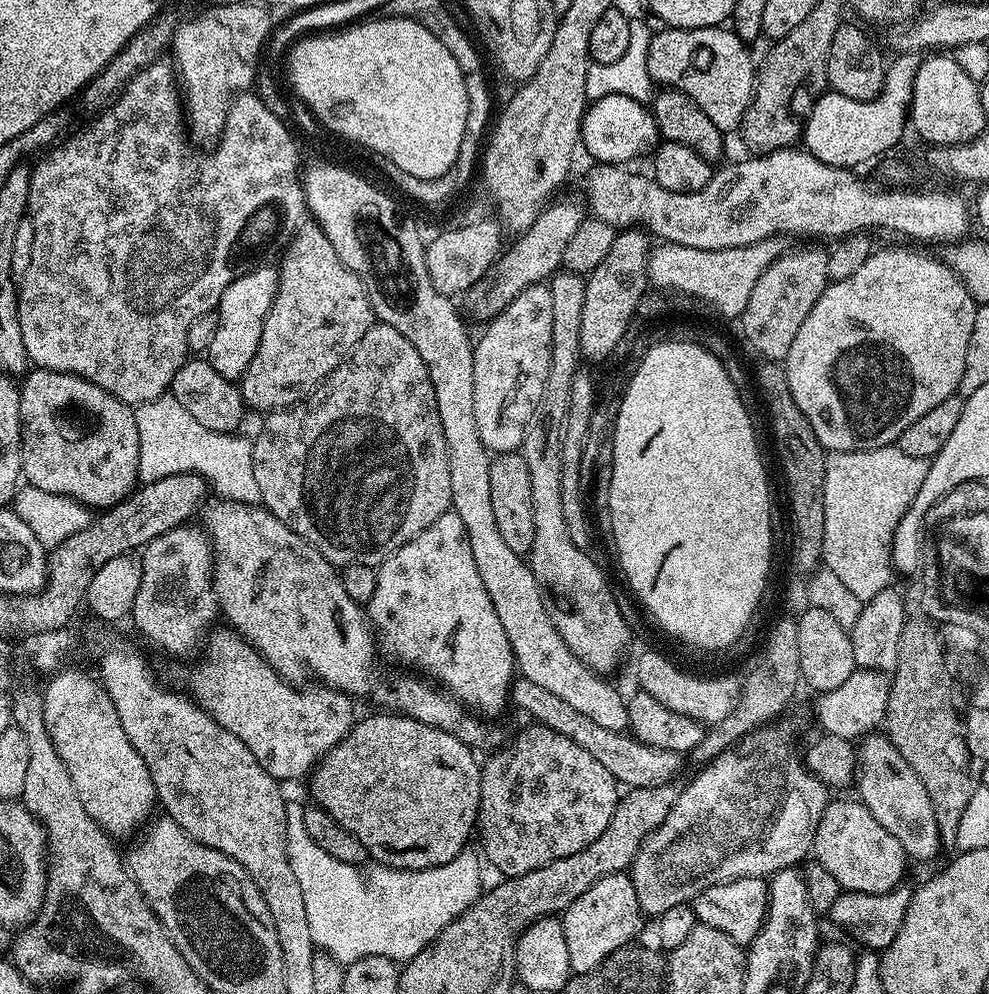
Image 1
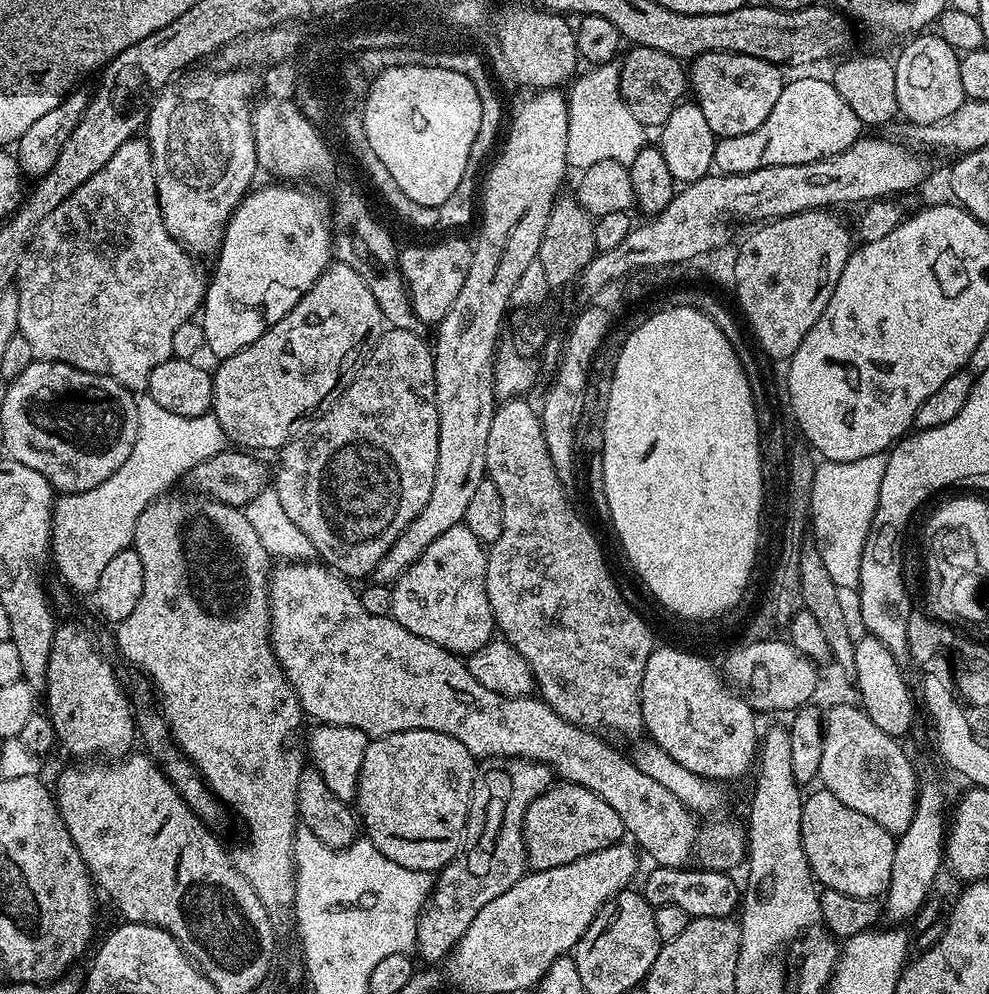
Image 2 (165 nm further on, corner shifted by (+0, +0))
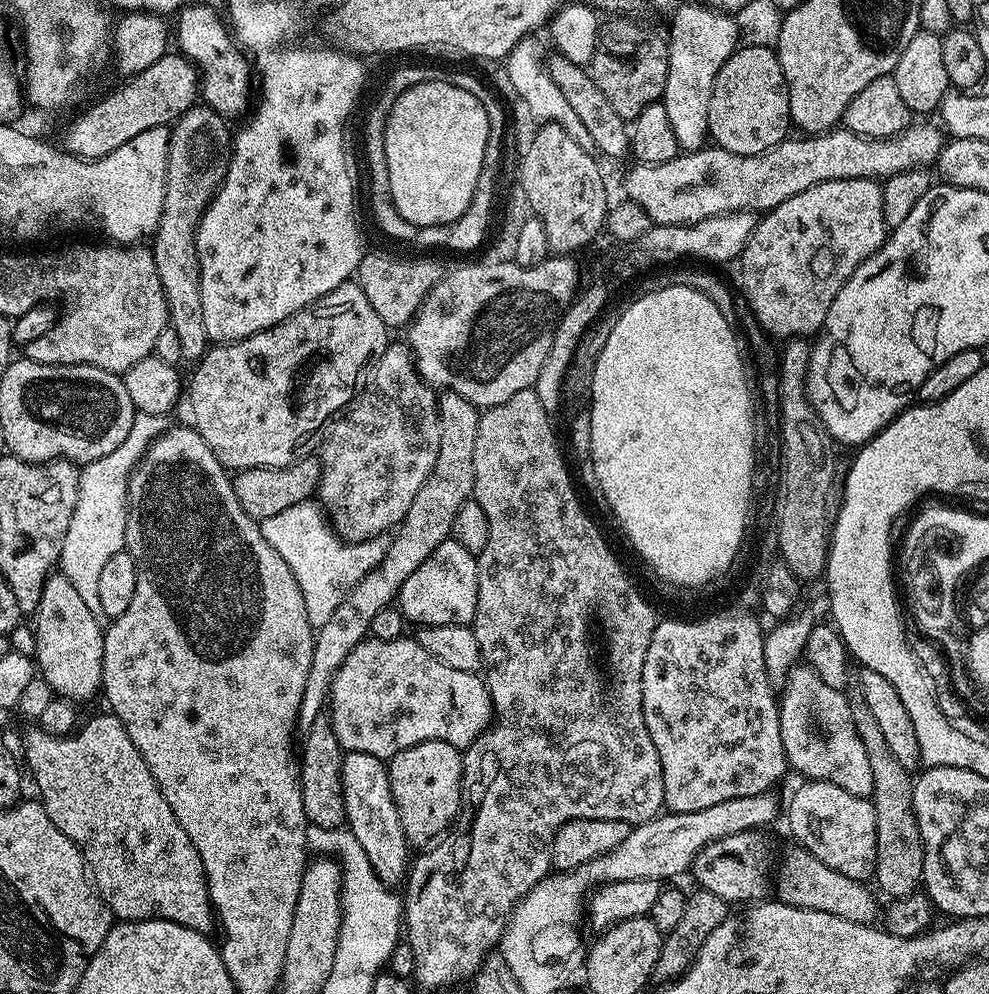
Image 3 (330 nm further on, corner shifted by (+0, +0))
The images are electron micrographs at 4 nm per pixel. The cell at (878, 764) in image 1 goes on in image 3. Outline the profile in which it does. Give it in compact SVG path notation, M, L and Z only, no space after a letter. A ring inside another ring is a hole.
M797 666L788 675L788 681L782 685L778 703L782 746L788 755L789 765L793 769L797 768L808 780L825 780L834 786L842 786L842 790L850 790L850 794L855 796L871 797L874 777L870 775L866 746L862 746L862 738L858 738L858 730L854 730L847 695L841 689L826 686L824 679L810 666Z

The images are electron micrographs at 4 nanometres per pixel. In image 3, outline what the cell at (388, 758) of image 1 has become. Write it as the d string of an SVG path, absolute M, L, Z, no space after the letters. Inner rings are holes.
M431 740L422 742L418 746L410 746L398 754L394 754L394 758L387 761L387 765L390 790L394 794L400 825L409 845L424 844L420 846L428 846L439 841L453 827L456 817L460 815L464 790L464 758L461 749L450 746L450 742Z

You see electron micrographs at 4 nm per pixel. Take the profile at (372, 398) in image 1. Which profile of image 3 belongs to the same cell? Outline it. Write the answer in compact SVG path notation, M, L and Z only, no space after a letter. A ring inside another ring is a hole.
M389 343L377 364L380 365L376 369L371 369L372 381L369 382L368 389L365 392L363 389L355 403L335 421L330 435L318 452L321 466L318 500L323 511L330 517L336 535L345 542L384 536L387 528L395 529L403 520L406 510L410 510L414 494L422 490L422 482L426 482L438 458L438 396L432 385L427 384L416 371L416 362L412 359L407 343Z

